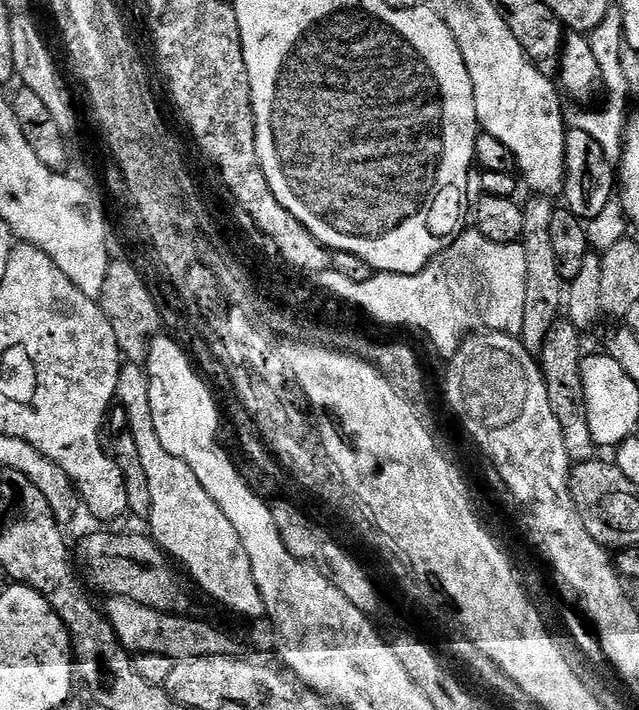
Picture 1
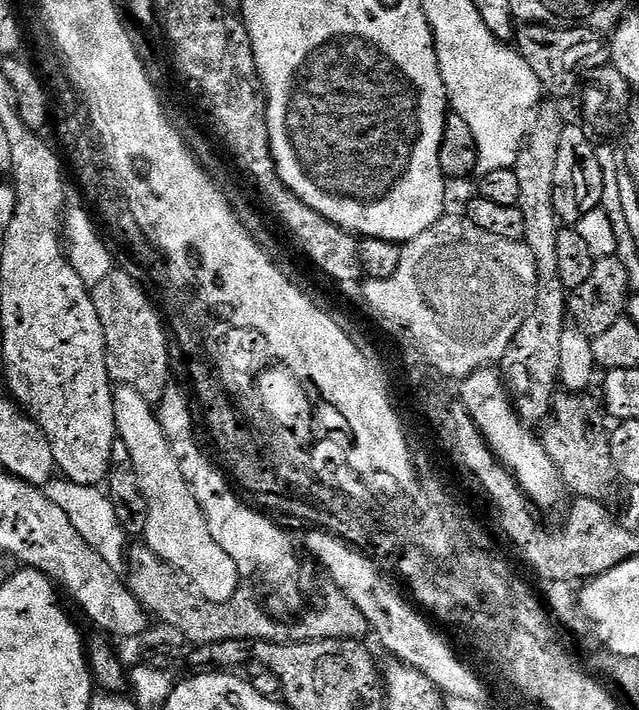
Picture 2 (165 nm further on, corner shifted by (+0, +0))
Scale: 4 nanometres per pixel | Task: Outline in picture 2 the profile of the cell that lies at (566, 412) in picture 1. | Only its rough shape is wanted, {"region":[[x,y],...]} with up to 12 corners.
{"region":[[561,391],[542,441],[565,489],[600,500],[618,480],[606,412]]}

